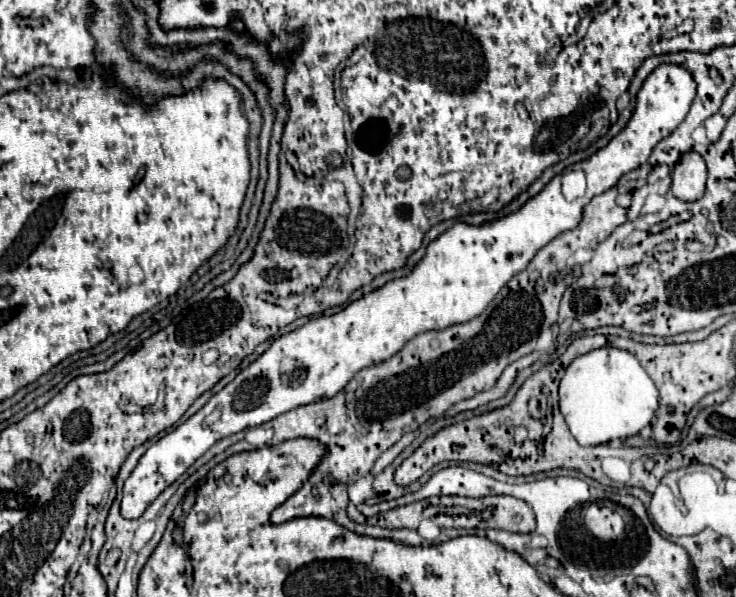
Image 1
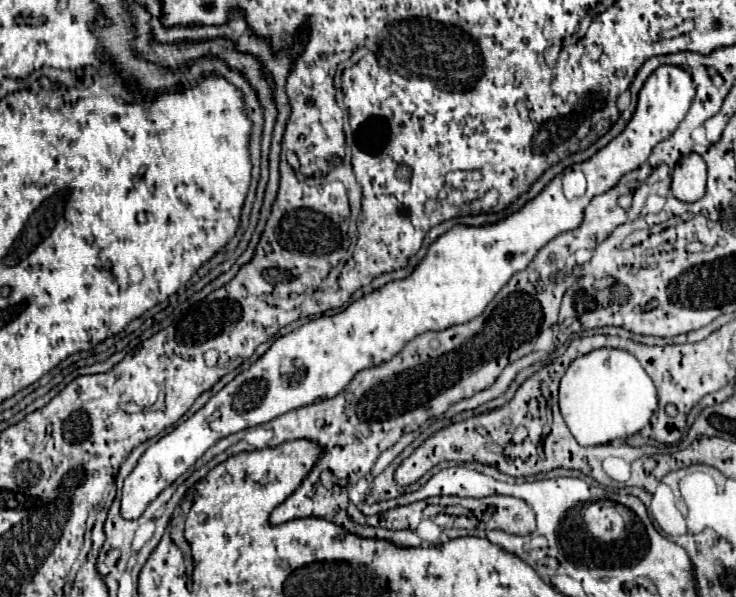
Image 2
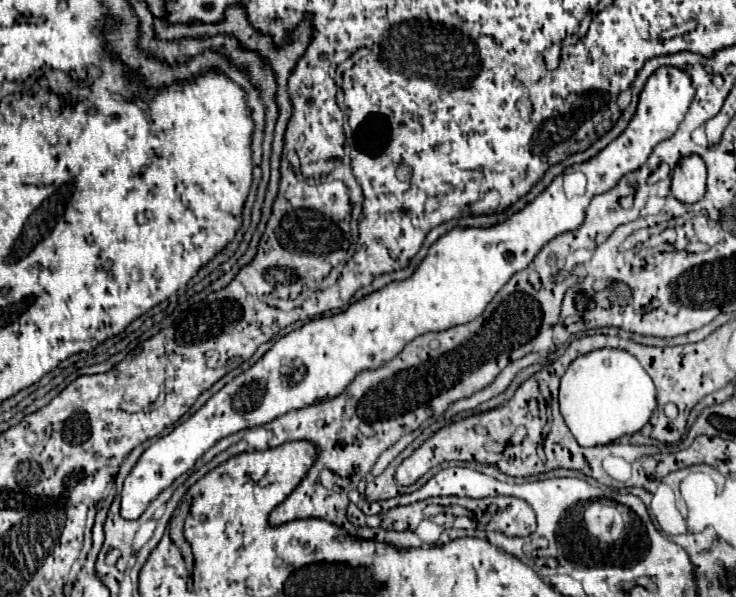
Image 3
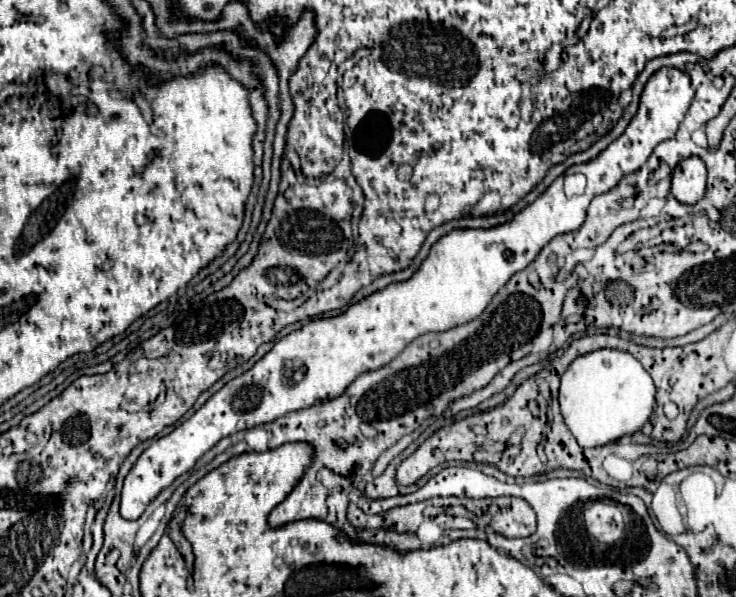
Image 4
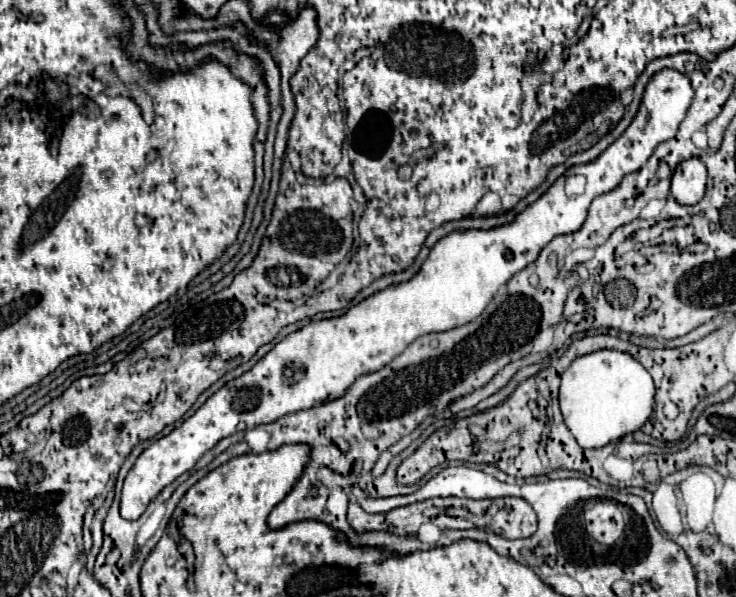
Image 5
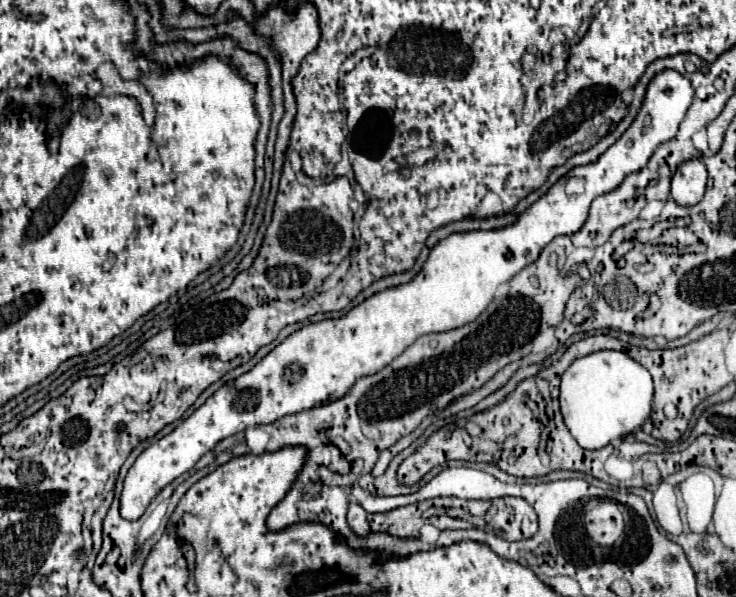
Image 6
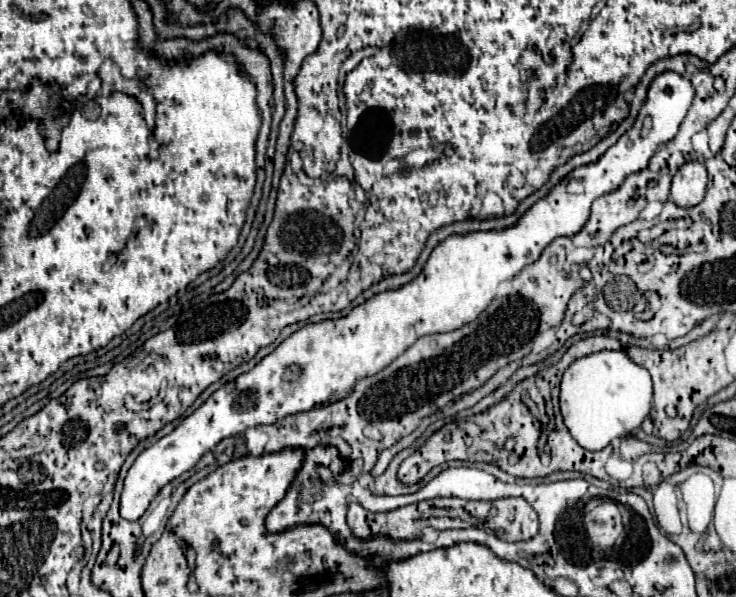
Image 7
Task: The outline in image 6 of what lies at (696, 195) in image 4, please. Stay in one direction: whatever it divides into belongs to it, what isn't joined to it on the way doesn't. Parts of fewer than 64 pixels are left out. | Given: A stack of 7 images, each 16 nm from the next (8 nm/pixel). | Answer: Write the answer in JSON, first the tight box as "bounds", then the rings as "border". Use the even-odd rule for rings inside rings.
{"bounds":[672,160,706,206],"border":[[[686,160],[672,176],[672,198],[680,206],[694,206],[706,192],[706,166],[698,160]]]}

